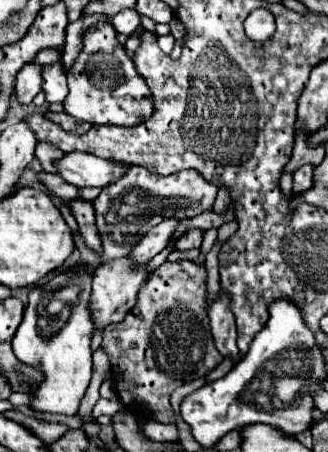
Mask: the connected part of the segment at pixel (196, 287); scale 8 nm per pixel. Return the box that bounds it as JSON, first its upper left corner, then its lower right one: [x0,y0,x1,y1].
[101,260,223,424]

